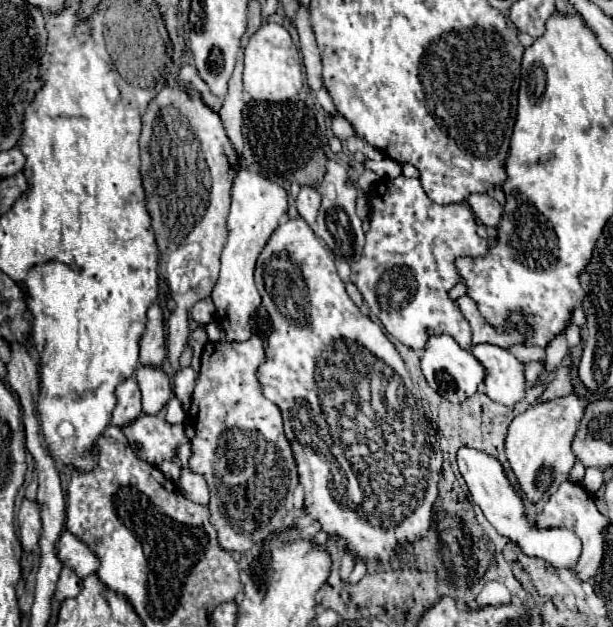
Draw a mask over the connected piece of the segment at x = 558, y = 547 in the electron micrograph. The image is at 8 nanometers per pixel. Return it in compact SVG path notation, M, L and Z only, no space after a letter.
M459 446L457 464L459 464L461 476L465 478L465 482L469 486L473 500L483 510L485 518L497 528L499 534L511 538L527 556L537 556L537 558L549 562L553 568L565 568L565 570L573 568L573 564L579 558L579 550L581 550L579 538L571 530L563 530L563 528L539 530L533 522L529 522L525 518L523 502L517 496L517 492L511 488L497 458L485 454L483 450L471 448L471 446Z

